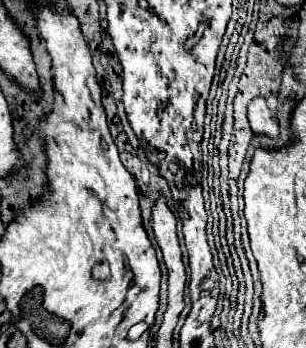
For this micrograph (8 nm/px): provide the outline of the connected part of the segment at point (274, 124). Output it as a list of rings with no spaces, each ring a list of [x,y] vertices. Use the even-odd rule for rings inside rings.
[[[264,98],[252,100],[252,104],[248,106],[248,120],[250,120],[250,128],[252,128],[254,134],[264,134],[264,136],[270,136],[270,138],[280,136],[278,118],[276,118],[274,112],[268,110]]]

